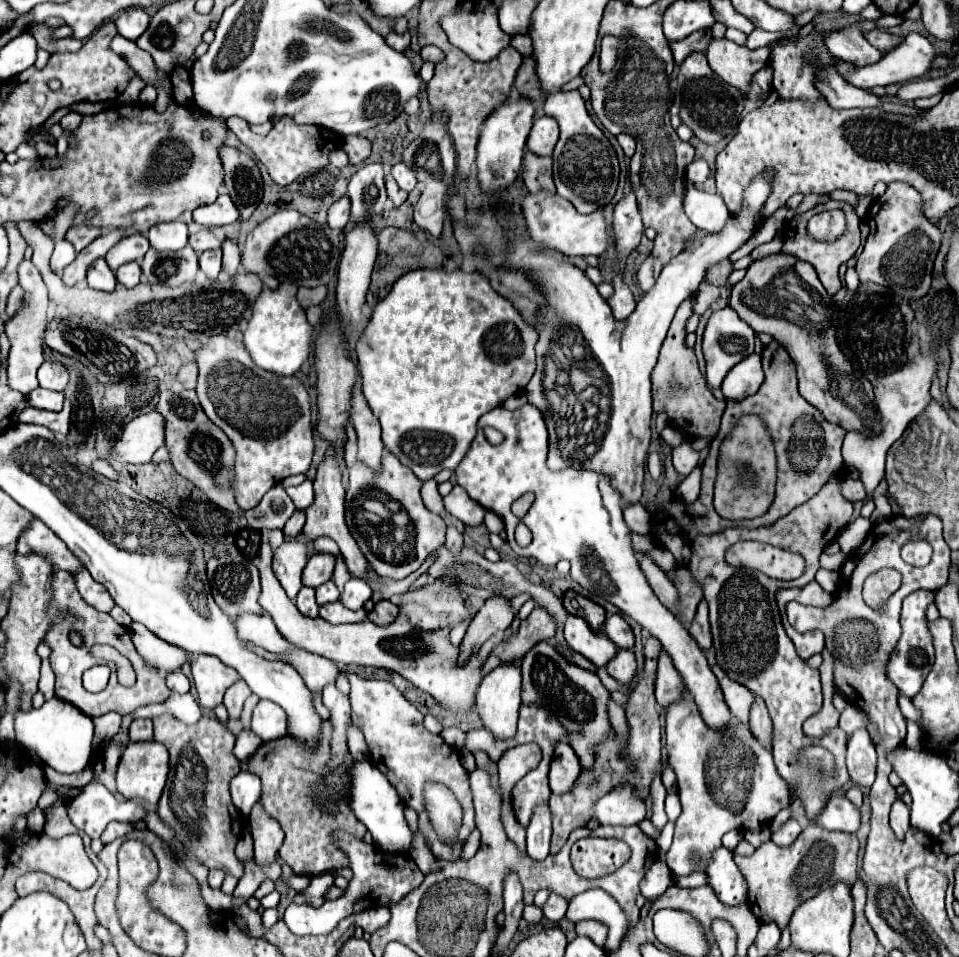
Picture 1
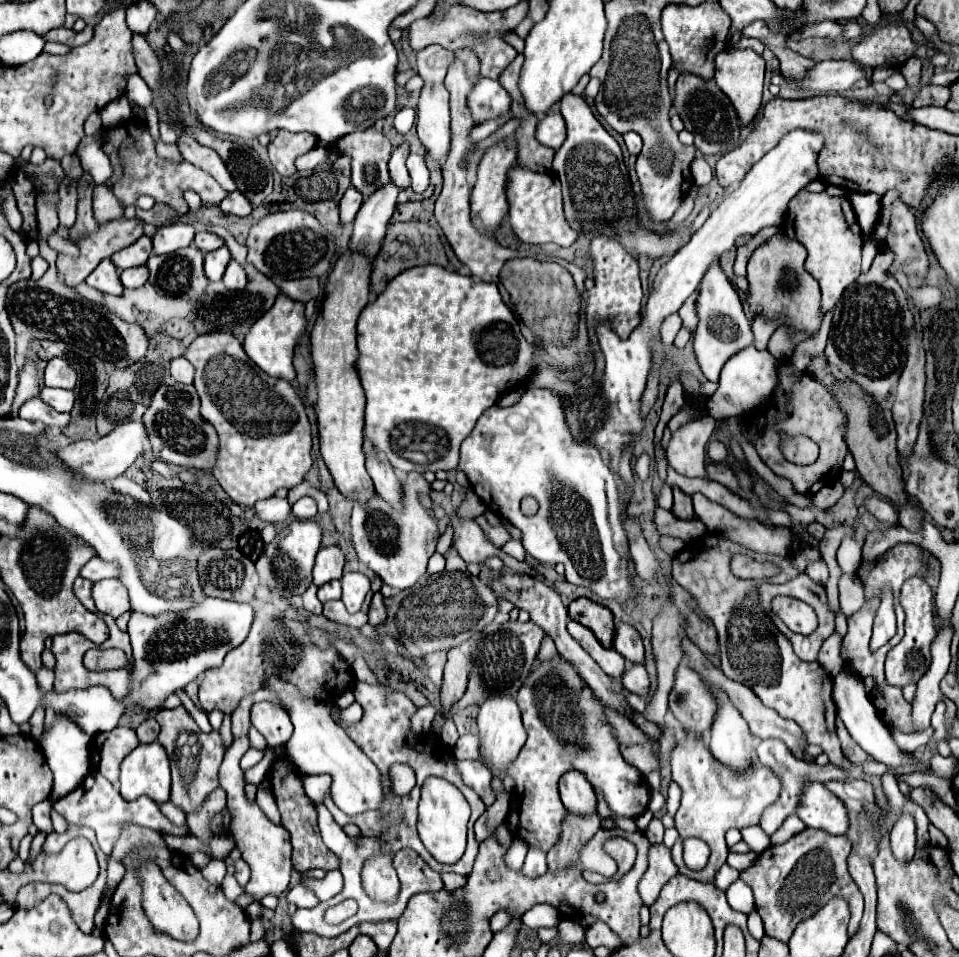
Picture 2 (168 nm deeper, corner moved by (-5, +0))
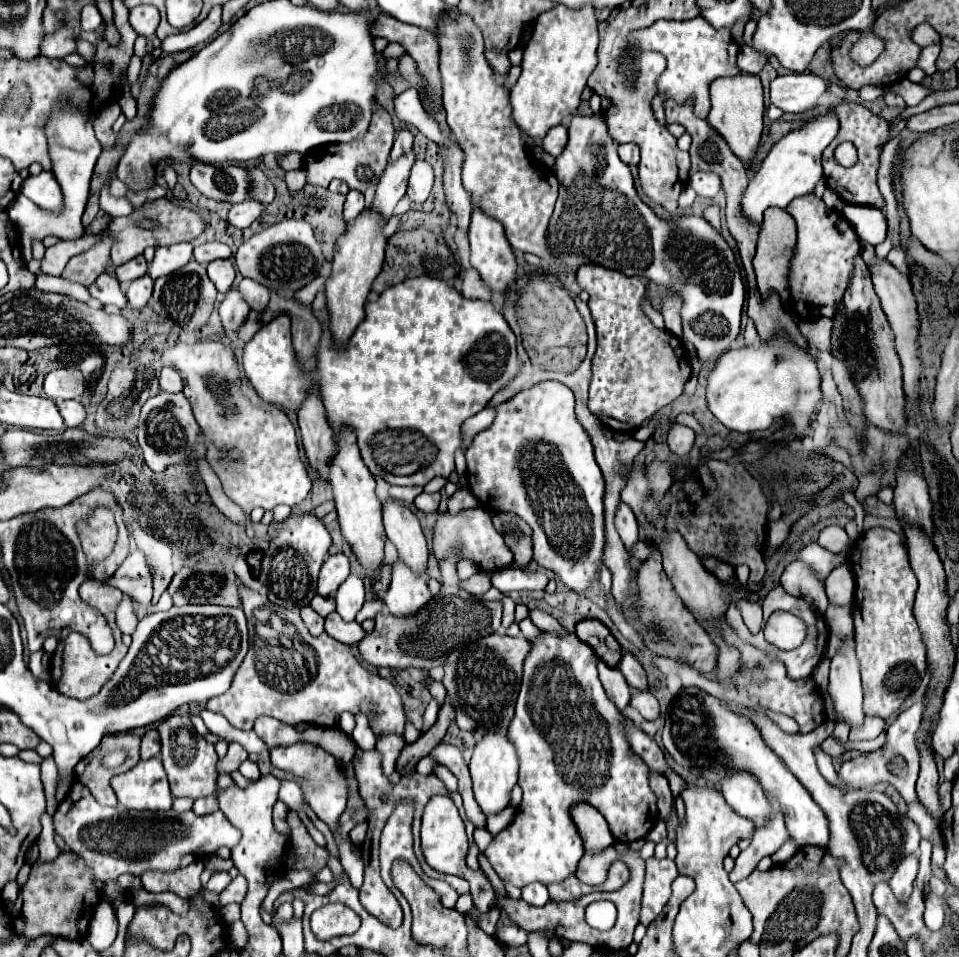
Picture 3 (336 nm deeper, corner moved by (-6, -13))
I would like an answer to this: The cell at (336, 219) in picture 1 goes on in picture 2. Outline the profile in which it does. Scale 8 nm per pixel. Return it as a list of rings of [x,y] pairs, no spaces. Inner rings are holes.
[[[351,186],[351,188],[345,192],[345,196],[341,198],[341,204],[339,204],[339,208],[341,208],[341,222],[343,222],[343,224],[353,222],[353,220],[355,220],[355,214],[357,214],[359,208],[361,208],[361,204],[363,204],[363,196]]]

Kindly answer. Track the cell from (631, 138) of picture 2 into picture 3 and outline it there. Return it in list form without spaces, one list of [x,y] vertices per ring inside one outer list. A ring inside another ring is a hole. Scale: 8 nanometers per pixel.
[[[634,143],[618,145],[618,155],[626,165],[638,165],[638,161],[640,161],[640,149]]]

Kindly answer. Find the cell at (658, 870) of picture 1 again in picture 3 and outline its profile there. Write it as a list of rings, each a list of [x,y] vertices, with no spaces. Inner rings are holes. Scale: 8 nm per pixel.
[[[650,857],[646,861],[646,879],[644,879],[644,899],[642,899],[642,913],[640,923],[650,925],[664,905],[670,899],[670,885],[678,877],[676,863],[670,859],[656,859]]]

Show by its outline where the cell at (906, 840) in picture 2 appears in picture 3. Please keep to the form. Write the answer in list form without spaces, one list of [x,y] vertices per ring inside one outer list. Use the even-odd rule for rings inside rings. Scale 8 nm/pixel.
[[[908,855],[900,861],[896,873],[892,875],[890,879],[890,887],[892,891],[896,893],[896,899],[900,903],[908,901],[910,893],[912,893],[912,887],[914,887],[914,879],[916,879],[916,873],[918,873],[918,859]]]

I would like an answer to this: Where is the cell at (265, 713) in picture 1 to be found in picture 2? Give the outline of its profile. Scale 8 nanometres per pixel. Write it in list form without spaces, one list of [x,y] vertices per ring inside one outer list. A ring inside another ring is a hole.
[[[259,702],[251,708],[251,724],[265,736],[269,748],[285,746],[293,734],[289,714],[273,702]]]

